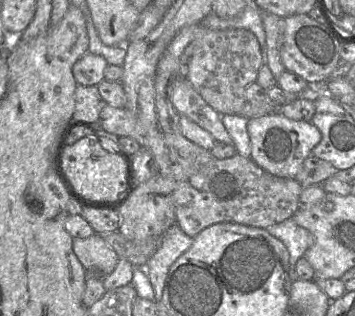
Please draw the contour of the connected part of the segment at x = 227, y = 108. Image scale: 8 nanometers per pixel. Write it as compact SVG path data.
M200 26L191 43L186 78L205 102L220 115L240 115L246 88L256 82L264 53L254 33L246 29L212 30Z

